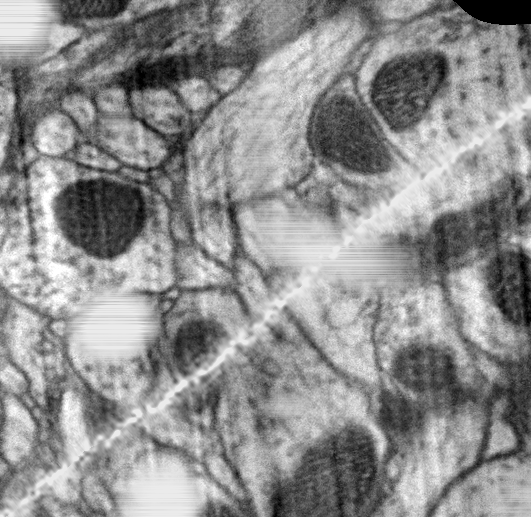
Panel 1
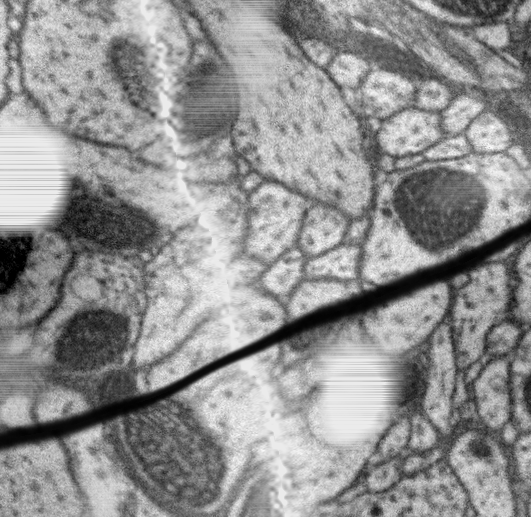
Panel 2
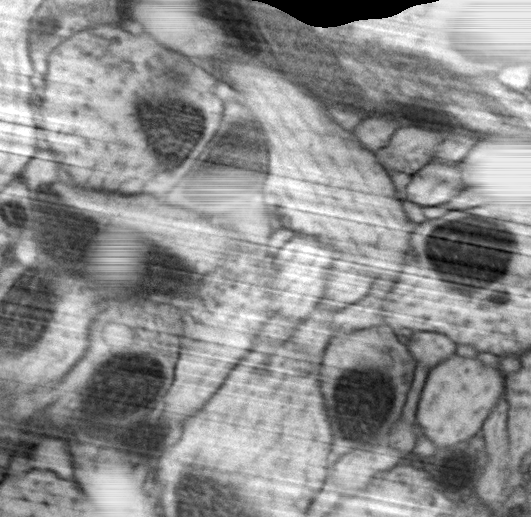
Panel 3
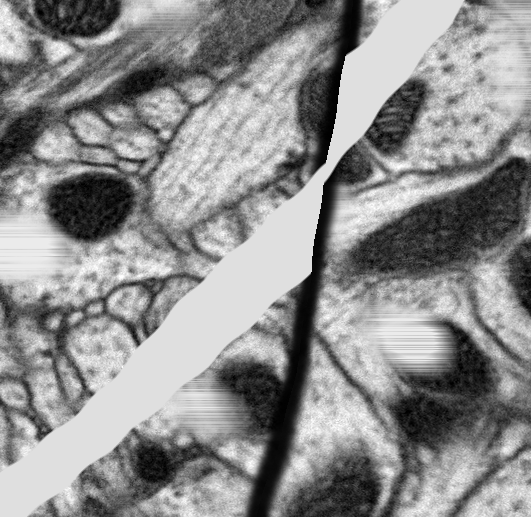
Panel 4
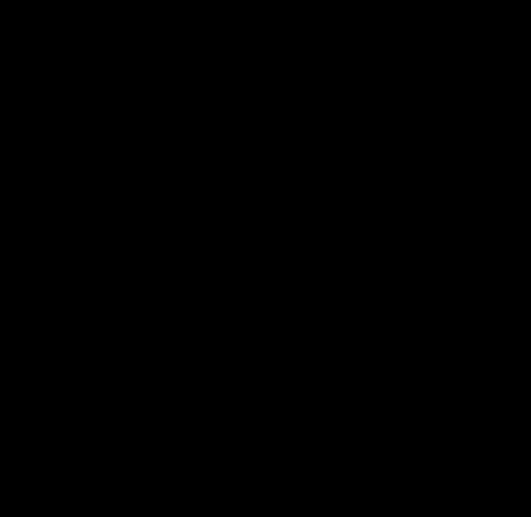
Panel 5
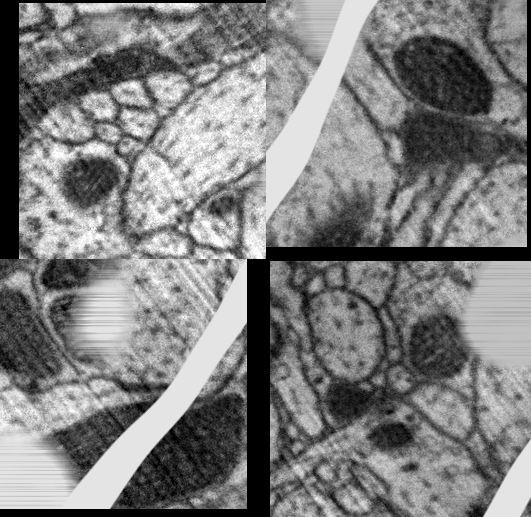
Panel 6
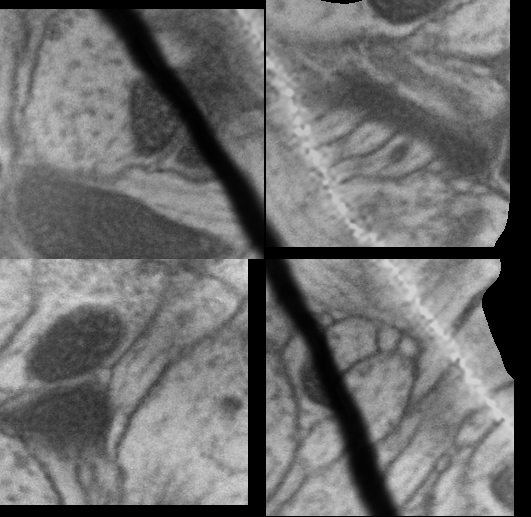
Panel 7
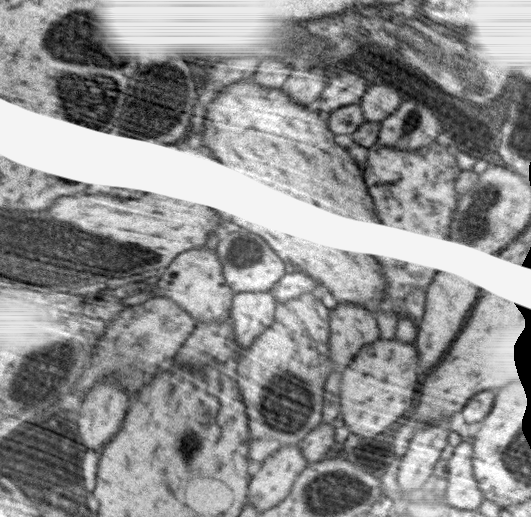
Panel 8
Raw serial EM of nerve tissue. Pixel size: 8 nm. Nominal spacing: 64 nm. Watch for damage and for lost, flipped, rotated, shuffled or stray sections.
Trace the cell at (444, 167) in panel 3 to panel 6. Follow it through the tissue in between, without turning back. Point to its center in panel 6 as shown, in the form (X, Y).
(139, 124)

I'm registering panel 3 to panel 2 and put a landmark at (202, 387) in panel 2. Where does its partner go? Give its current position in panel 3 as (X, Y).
(248, 455)

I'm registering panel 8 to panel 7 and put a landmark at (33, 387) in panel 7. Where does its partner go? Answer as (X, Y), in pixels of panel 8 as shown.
(11, 416)

